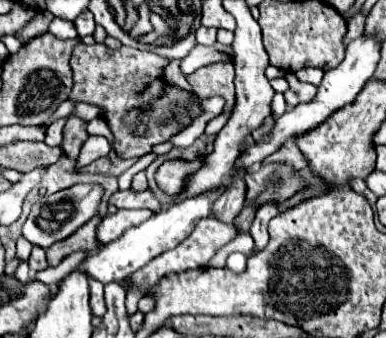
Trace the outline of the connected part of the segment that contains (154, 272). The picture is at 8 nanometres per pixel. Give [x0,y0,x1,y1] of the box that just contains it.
[126,218,236,314]

